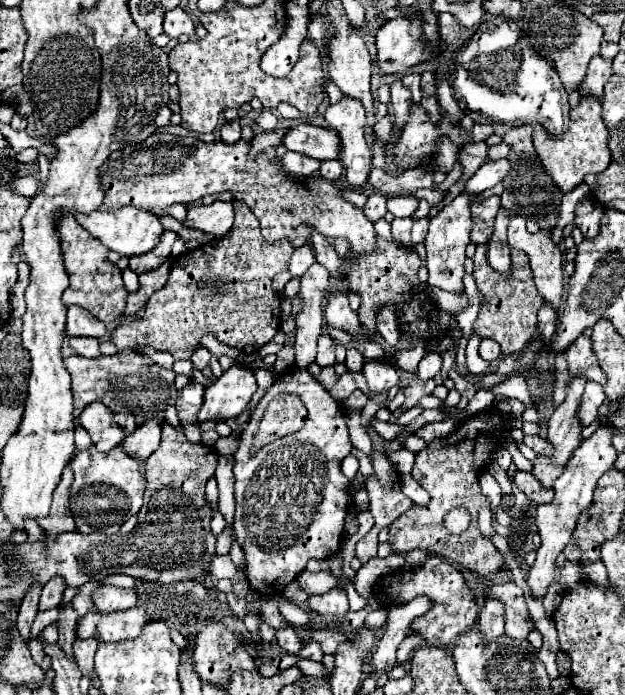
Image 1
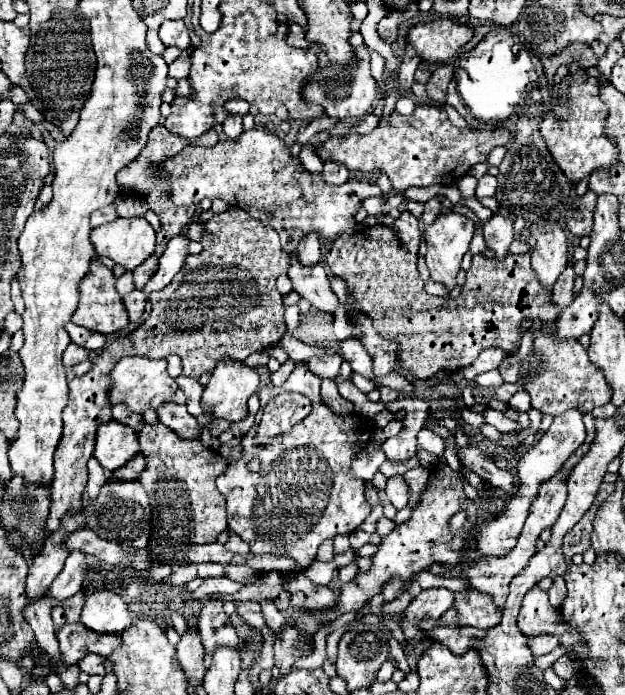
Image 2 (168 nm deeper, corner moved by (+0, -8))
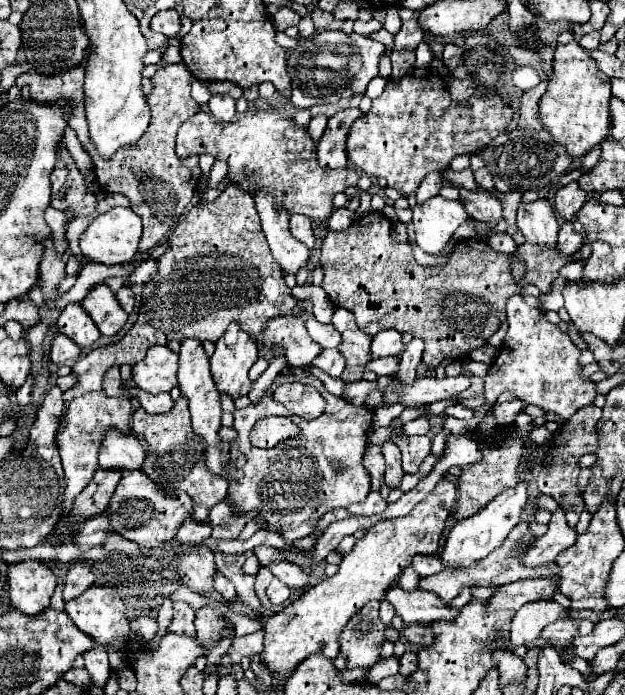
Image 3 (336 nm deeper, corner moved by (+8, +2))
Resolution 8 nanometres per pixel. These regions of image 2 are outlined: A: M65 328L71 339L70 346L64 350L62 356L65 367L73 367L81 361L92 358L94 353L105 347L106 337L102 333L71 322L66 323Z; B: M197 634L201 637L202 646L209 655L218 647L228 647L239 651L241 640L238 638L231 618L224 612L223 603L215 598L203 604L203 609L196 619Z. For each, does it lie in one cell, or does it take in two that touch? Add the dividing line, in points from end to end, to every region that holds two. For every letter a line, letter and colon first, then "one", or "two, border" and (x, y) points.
A: two, border (71, 342), (73, 341), (93, 353)
B: one

